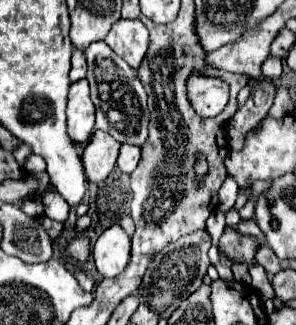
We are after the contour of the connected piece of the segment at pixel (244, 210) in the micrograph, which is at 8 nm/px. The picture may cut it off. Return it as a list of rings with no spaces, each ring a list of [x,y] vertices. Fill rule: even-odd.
[[[247,188],[247,189],[245,189],[245,191],[242,191],[242,193],[247,196],[248,201],[239,210],[239,214],[240,214],[241,220],[251,220],[251,219],[254,220],[255,205],[254,205],[254,200],[253,200],[253,196],[252,196],[252,191],[251,190],[252,190],[251,188]]]

